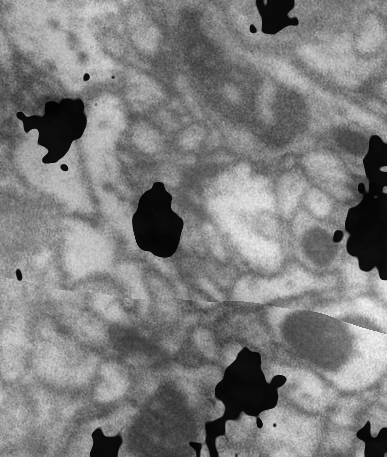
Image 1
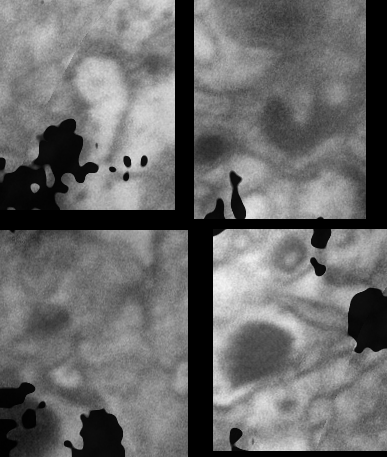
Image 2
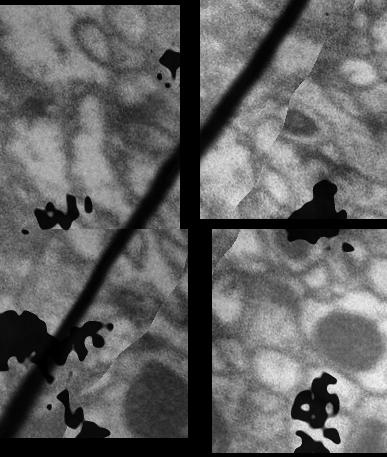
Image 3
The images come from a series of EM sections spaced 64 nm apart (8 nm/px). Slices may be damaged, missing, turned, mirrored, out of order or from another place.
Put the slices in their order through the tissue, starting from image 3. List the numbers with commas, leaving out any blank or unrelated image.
3, 1, 2

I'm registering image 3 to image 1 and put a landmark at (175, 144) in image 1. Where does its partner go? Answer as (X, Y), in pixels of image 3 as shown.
(168, 143)

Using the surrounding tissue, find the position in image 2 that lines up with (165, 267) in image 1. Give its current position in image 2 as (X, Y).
(50, 246)

